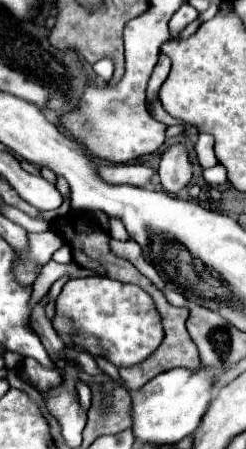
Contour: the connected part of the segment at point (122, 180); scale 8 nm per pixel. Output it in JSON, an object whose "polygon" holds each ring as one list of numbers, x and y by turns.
{"polygon":[[97,165,97,175,109,185,151,187,153,173,145,165]]}

